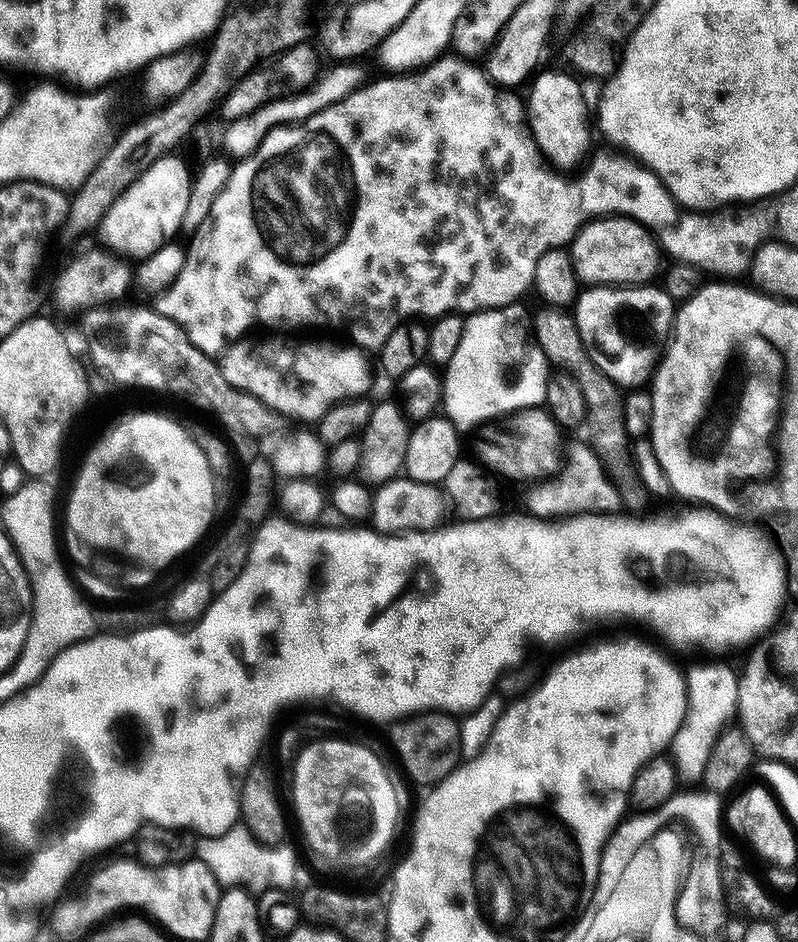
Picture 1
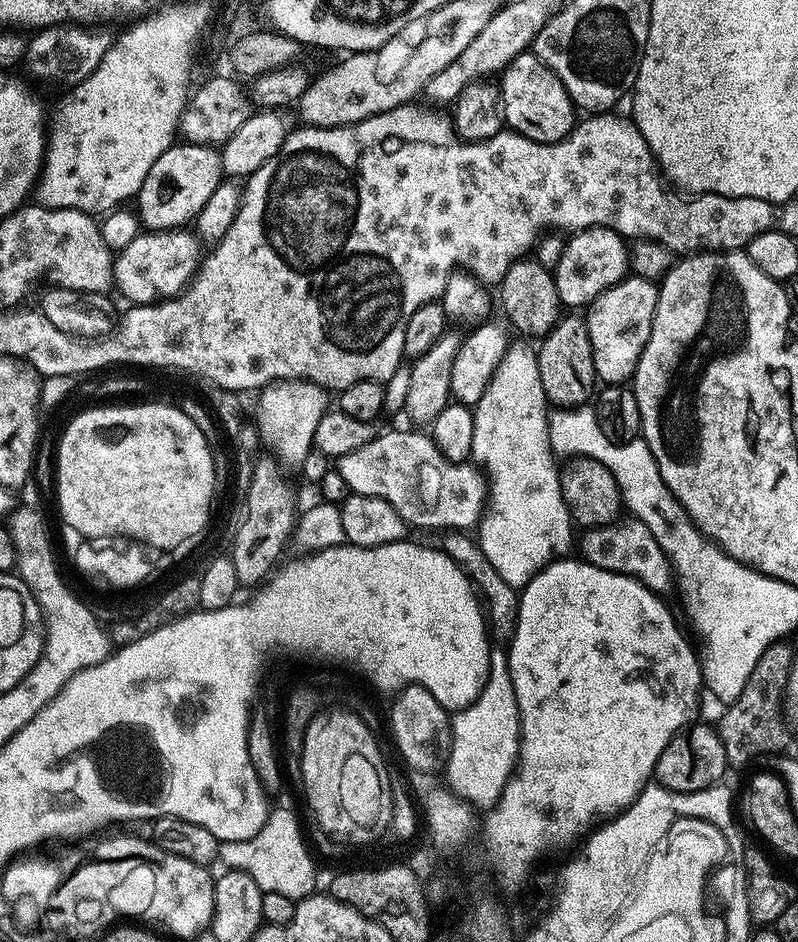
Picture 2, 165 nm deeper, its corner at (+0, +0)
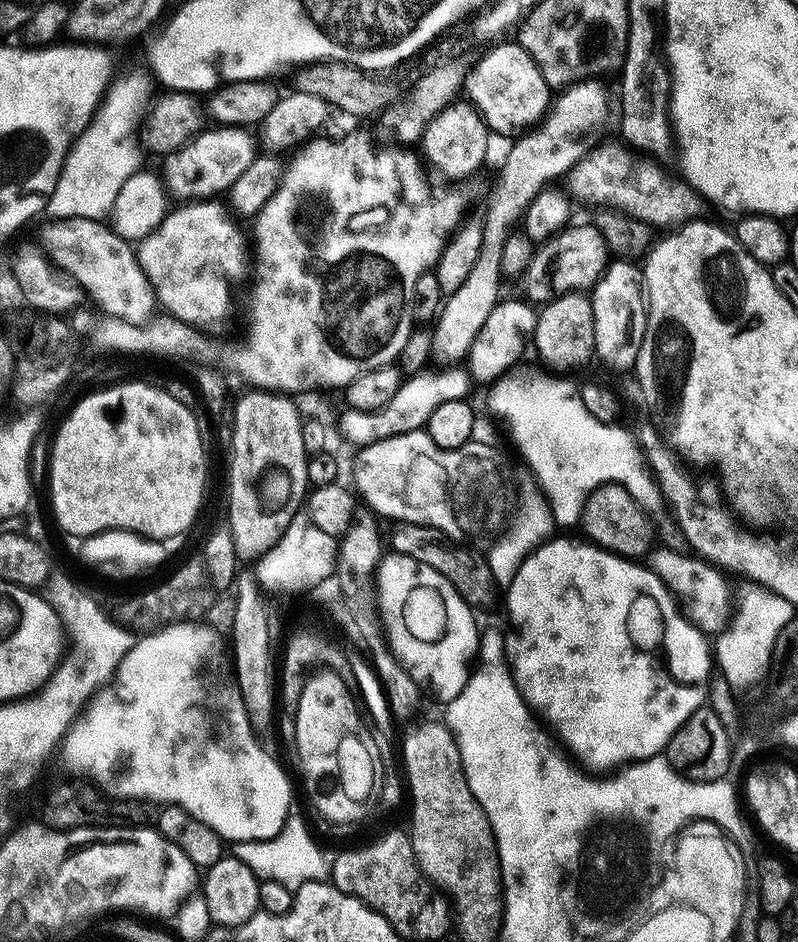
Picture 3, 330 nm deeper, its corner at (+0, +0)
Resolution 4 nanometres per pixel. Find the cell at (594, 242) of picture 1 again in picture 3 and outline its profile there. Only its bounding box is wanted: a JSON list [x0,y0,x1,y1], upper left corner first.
[522,226,610,306]

